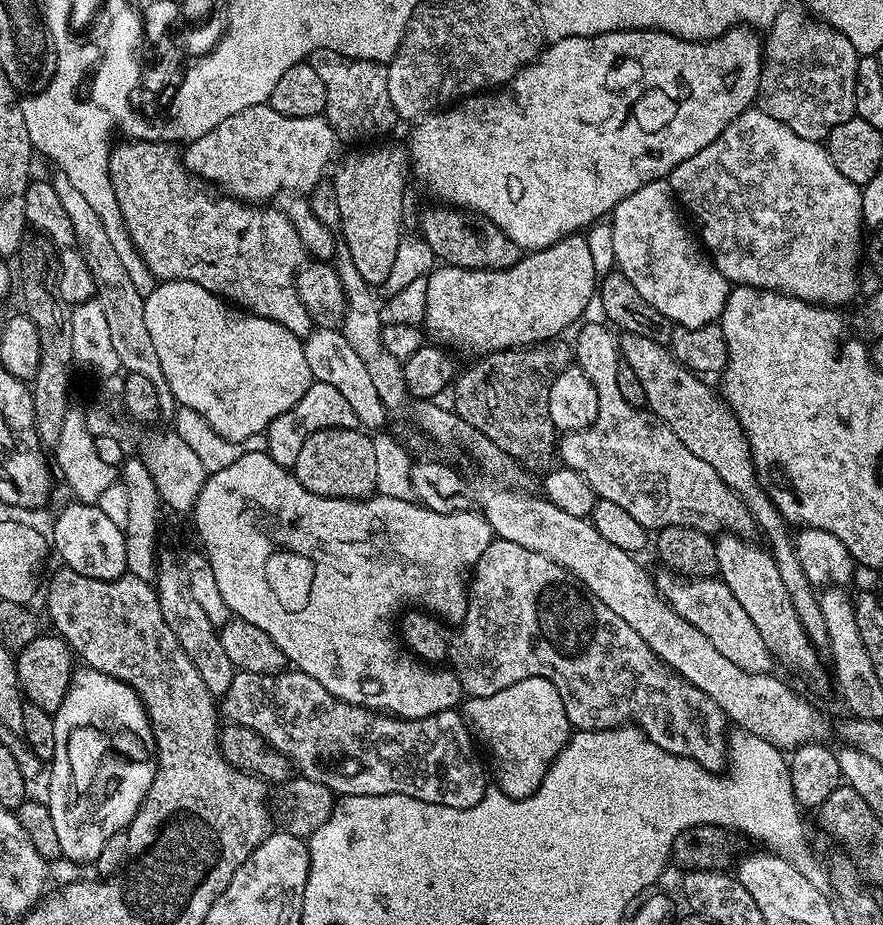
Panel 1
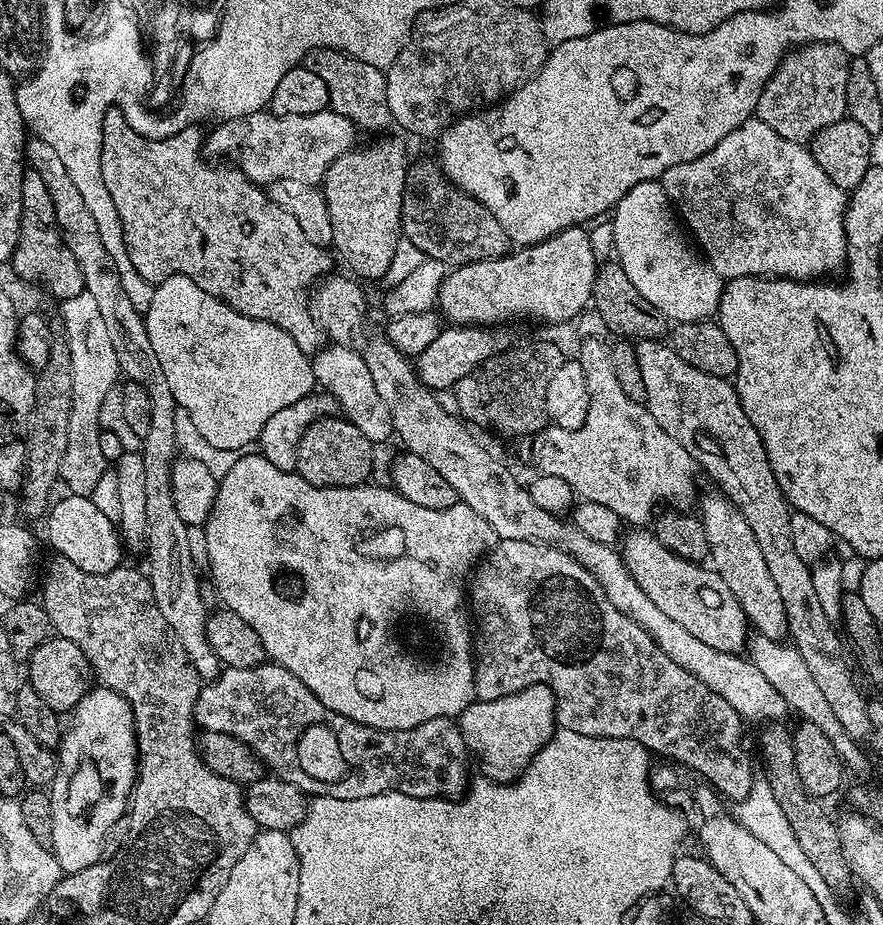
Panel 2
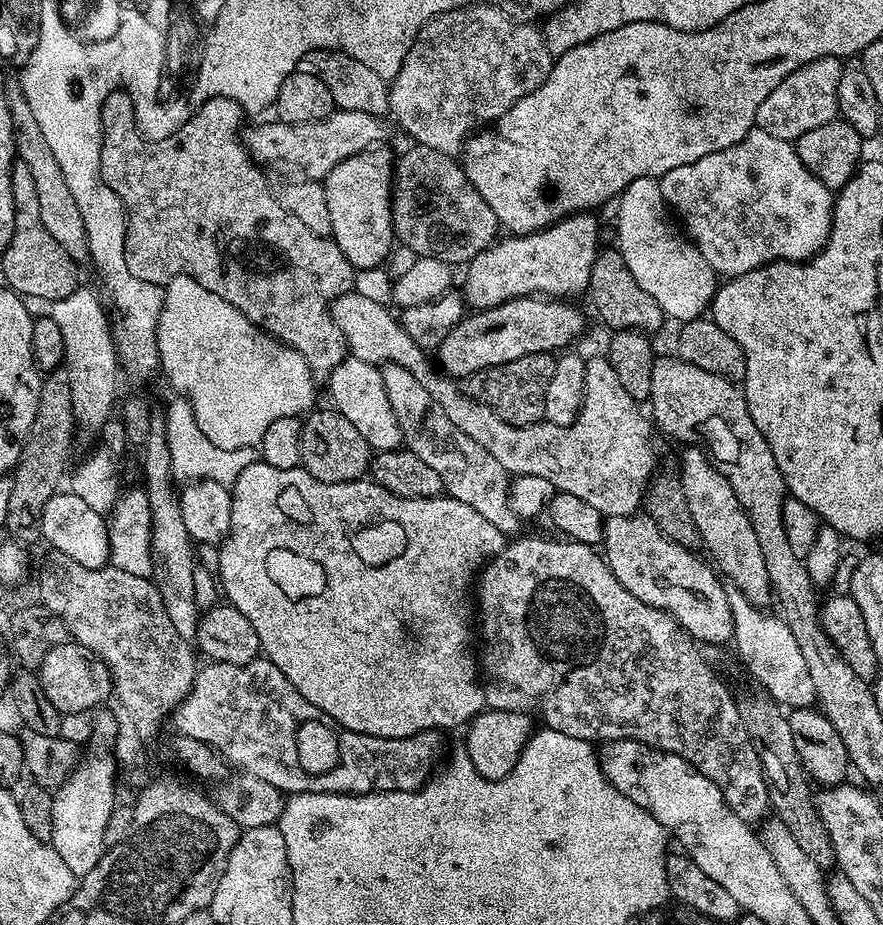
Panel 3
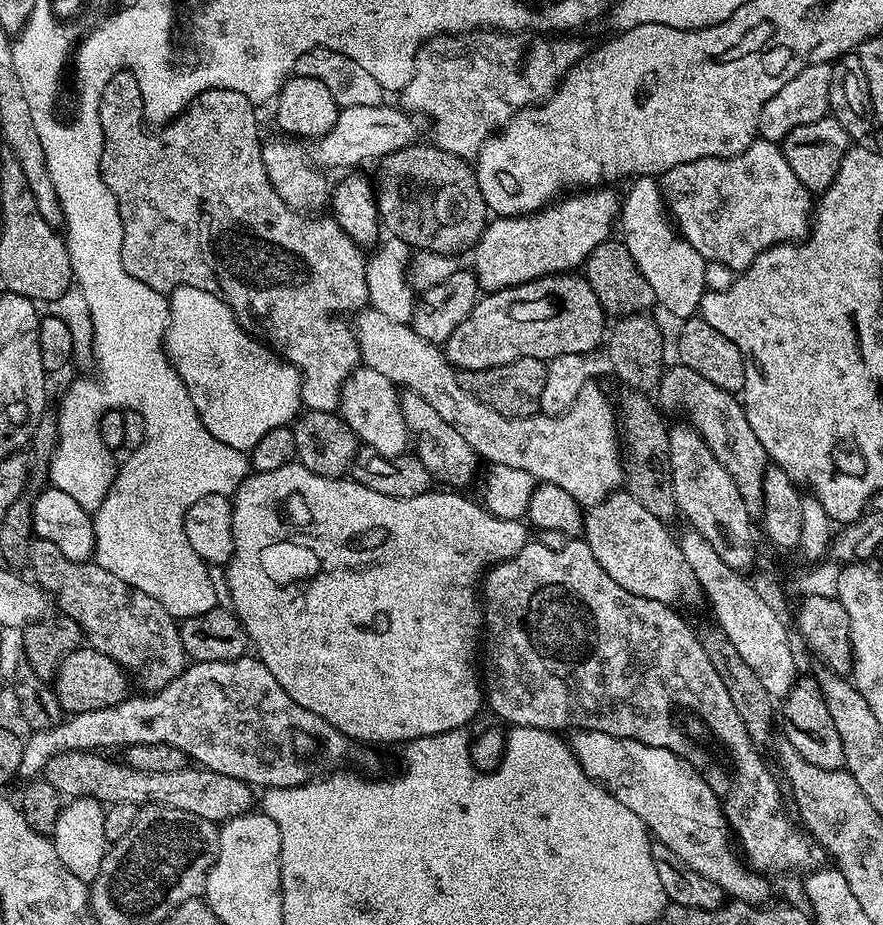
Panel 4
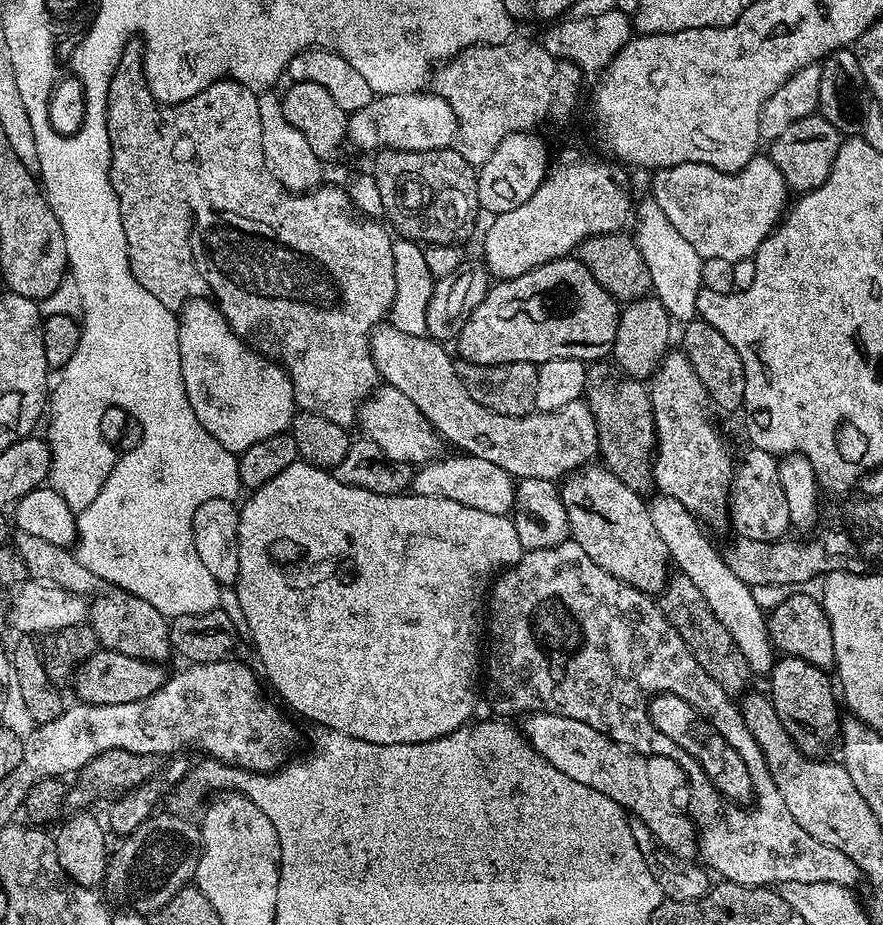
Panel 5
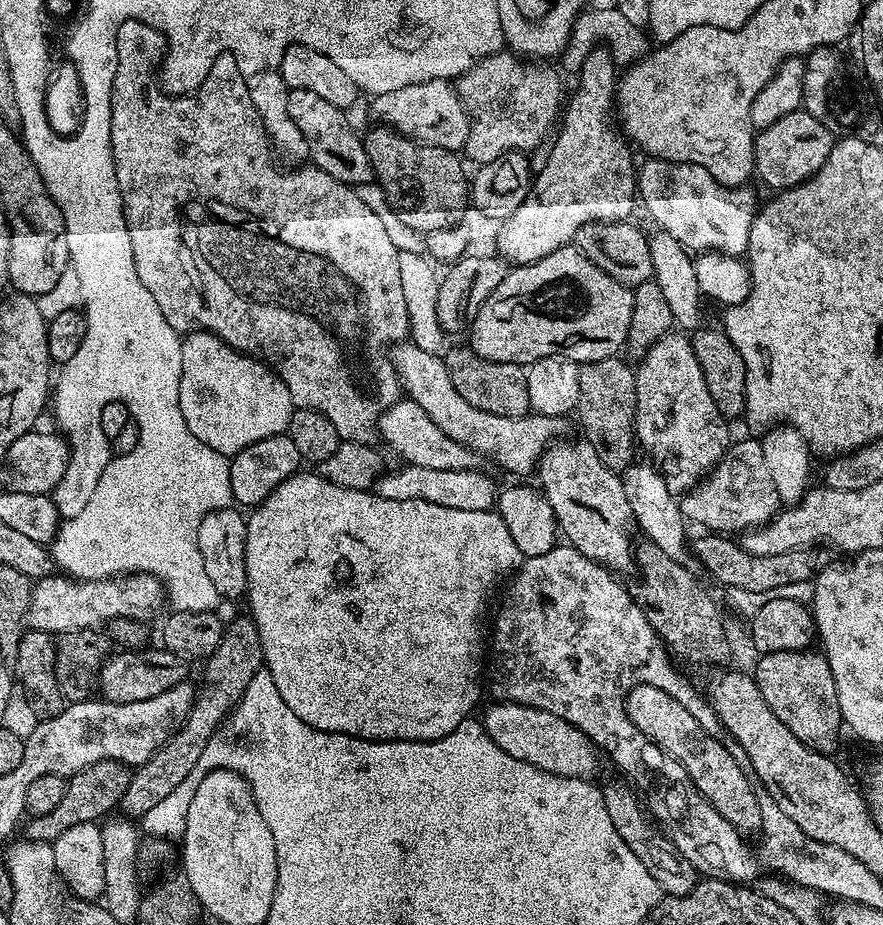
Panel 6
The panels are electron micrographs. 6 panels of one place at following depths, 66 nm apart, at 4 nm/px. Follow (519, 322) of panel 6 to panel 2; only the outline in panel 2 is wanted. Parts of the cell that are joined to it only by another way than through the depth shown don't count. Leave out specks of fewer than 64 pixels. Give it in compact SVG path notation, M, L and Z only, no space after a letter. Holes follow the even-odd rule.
M478 324L441 327L438 338L434 338L434 342L430 342L430 346L426 346L426 350L422 350L422 354L415 357L416 376L437 394L443 393L443 388L455 389L456 384L462 382L462 378L466 378L466 374L478 370L478 366L482 362L486 362L497 356L499 352L513 347L514 339L512 340L508 330L504 326L481 326Z

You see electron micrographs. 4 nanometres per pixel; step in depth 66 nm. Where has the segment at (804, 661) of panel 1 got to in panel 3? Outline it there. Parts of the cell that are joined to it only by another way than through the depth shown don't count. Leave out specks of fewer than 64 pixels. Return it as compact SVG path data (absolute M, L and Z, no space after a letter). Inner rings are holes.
M695 446L685 447L683 451L678 469L680 486L686 494L686 506L690 506L694 526L698 526L701 545L705 549L708 547L711 563L731 587L739 590L755 608L767 609L773 599L772 585L768 582L766 562L762 559L762 549L754 535L754 526L750 526L750 518L746 518L730 482L726 482L712 465L708 453Z

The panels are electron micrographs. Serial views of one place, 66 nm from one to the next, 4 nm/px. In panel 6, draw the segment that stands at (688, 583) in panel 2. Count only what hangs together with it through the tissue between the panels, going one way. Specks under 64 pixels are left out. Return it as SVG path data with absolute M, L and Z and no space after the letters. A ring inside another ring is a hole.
M560 438L549 444L538 465L538 477L540 476L539 487L543 496L548 500L553 508L556 518L556 527L559 535L564 536L569 545L577 548L586 558L590 558L595 564L602 564L609 570L616 568L633 567L634 564L634 544L632 548L632 528L634 532L634 519L630 502L626 500L626 490L624 481L598 454L594 454L594 446L590 446L583 439L568 440Z

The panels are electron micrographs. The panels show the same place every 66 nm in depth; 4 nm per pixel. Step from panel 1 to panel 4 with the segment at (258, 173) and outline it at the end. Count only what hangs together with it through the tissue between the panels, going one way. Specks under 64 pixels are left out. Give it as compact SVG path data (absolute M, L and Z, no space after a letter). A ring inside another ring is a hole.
M385 102L378 106L341 108L331 130L315 141L316 149L311 149L311 159L324 170L352 170L357 167L355 164L364 164L367 160L379 161L386 154L394 154L394 150L402 150L417 143L417 121L403 107L391 108L390 104Z

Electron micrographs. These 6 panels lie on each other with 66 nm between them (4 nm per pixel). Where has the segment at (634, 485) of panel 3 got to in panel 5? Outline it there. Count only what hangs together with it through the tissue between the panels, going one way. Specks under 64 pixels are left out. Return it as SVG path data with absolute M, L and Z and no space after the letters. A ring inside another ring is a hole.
M389 322L373 328L370 339L374 366L381 381L402 390L437 433L456 447L453 449L474 458L486 458L486 462L502 466L502 470L520 480L538 478L560 482L597 459L598 426L583 399L553 412L533 410L526 416L498 414L470 398L456 373L457 361L451 351L444 349L447 347L443 343L427 335L403 333Z

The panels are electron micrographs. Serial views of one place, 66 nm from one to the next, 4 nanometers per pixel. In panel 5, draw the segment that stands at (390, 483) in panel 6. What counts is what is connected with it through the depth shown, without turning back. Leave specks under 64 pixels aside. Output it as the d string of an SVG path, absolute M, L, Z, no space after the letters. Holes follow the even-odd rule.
M445 455L419 465L412 473L411 491L418 496L450 498L450 502L462 502L462 506L470 506L486 514L506 516L513 511L517 481L509 472L502 470L502 466L494 466L494 462L486 462L486 458L452 455L456 456Z

